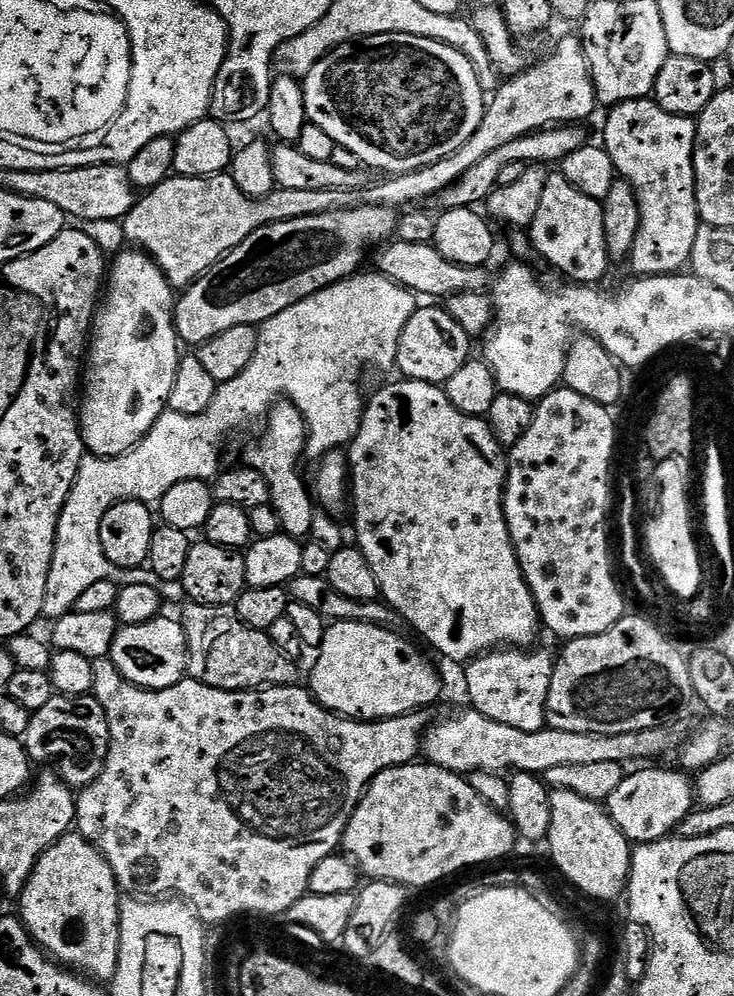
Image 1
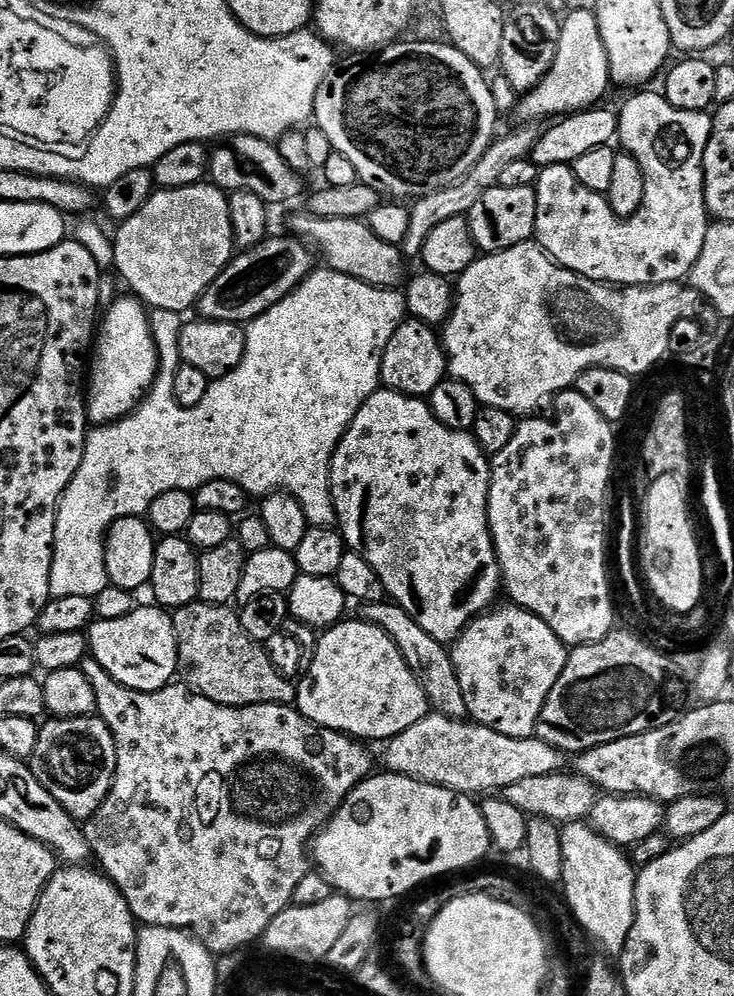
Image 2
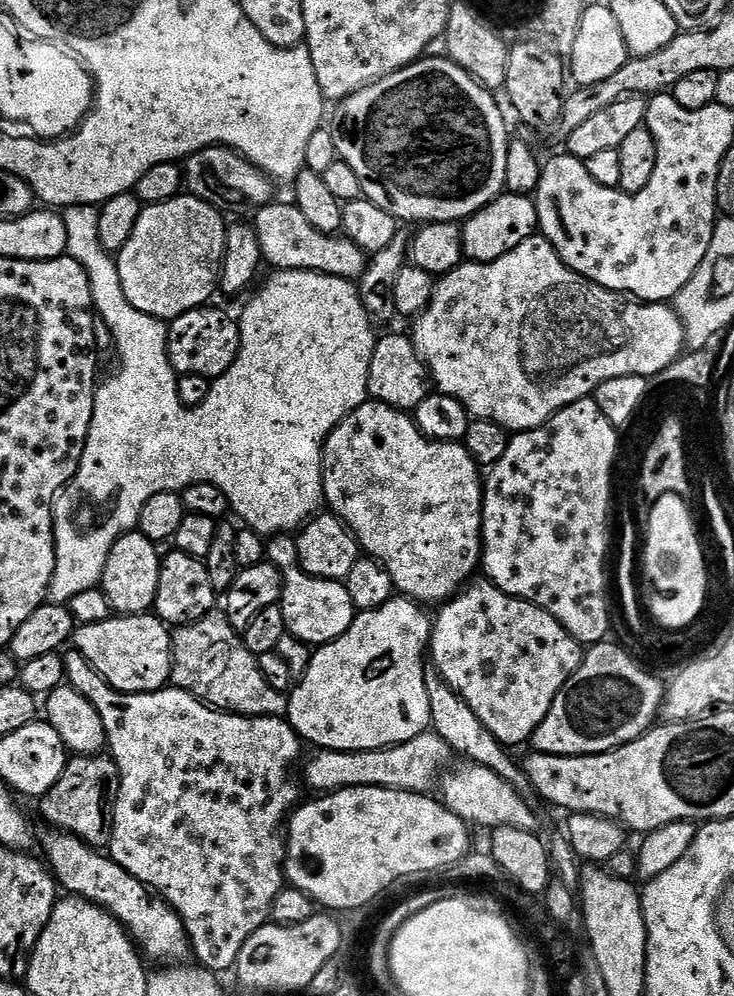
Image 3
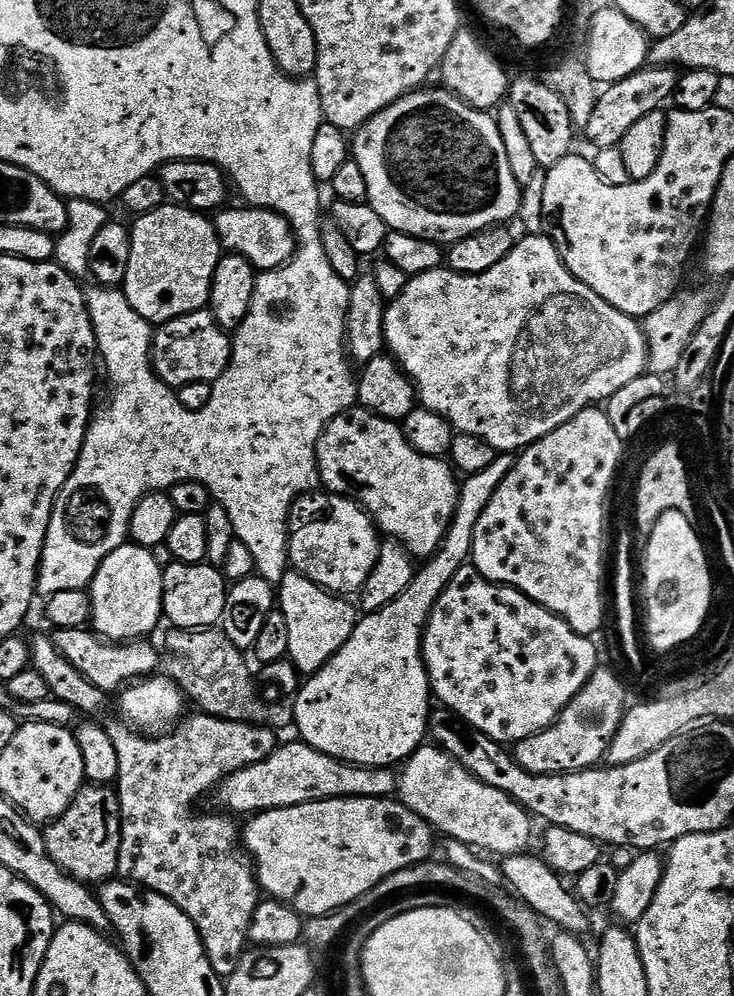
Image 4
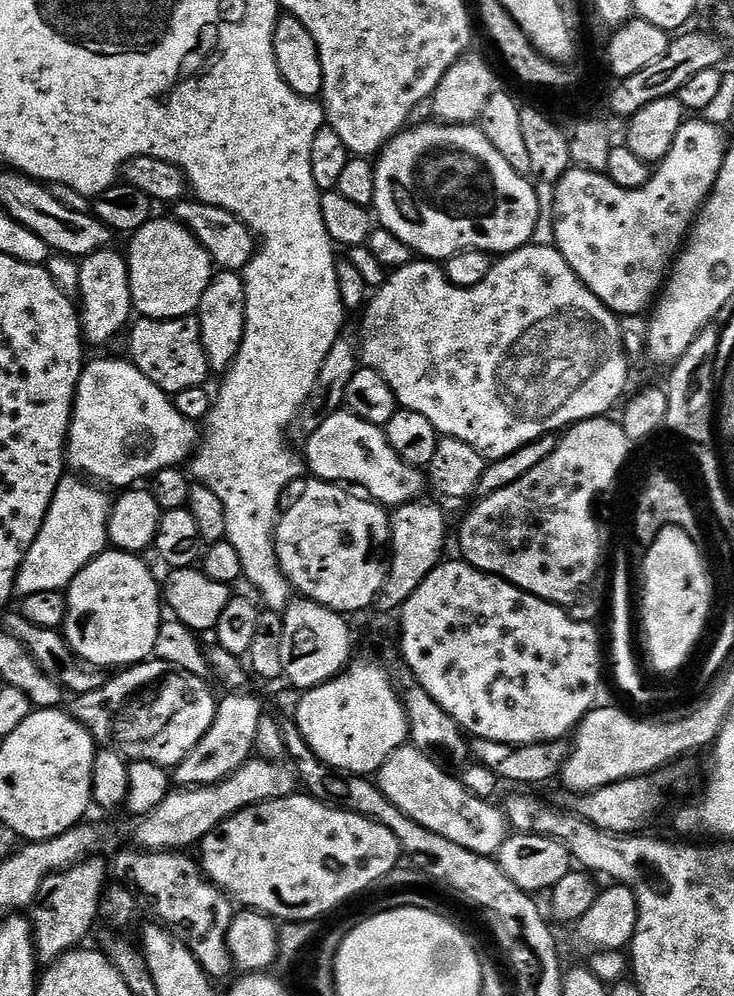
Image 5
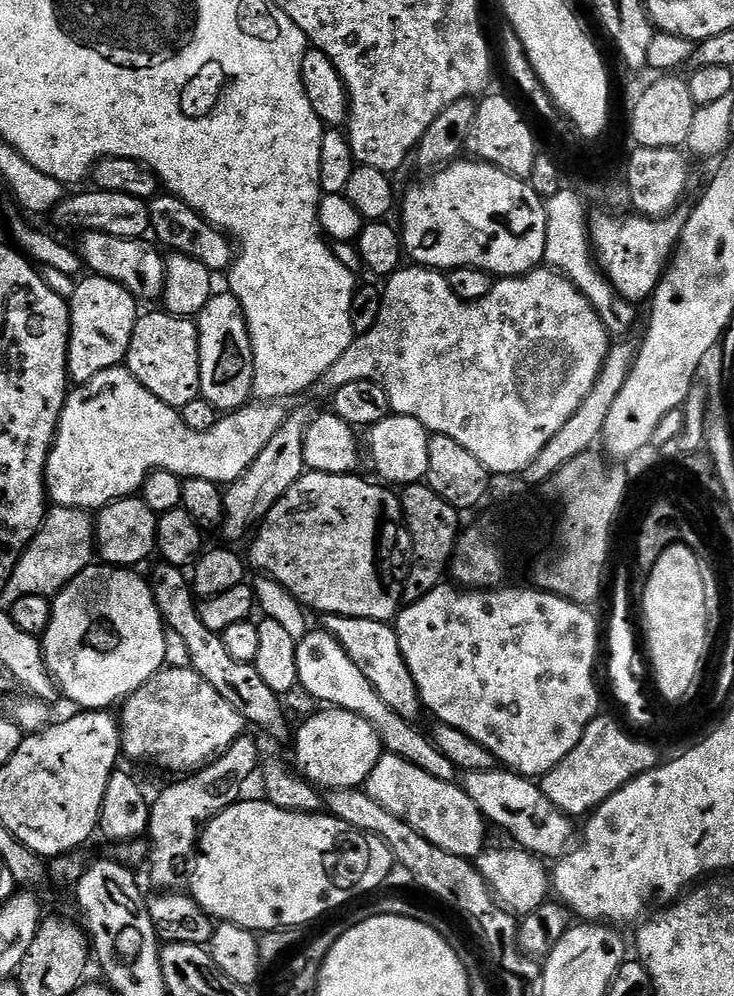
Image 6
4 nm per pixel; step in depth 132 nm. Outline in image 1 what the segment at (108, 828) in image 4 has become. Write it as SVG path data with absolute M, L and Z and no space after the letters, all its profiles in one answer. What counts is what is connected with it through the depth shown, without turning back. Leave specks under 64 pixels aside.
M89 694L83 696L54 695L42 710L32 713L30 726L26 726L26 734L22 738L25 752L29 761L36 760L40 766L47 766L62 777L69 788L79 790L90 786L102 774L102 766L106 766L106 754L110 746L110 726L106 722L106 710L96 701L96 697Z

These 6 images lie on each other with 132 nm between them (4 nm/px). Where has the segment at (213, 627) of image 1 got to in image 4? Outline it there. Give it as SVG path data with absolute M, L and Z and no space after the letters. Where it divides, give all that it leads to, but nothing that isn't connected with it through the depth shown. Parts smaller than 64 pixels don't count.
M177 628L169 631L169 636L162 644L162 652L166 657L166 672L172 677L189 701L197 704L201 713L209 716L216 716L219 720L242 720L250 724L263 724L273 730L280 728L291 729L296 723L296 709L288 702L265 702L256 693L258 689L257 681L254 679L254 672L248 669L248 664L244 661L245 653L219 628Z

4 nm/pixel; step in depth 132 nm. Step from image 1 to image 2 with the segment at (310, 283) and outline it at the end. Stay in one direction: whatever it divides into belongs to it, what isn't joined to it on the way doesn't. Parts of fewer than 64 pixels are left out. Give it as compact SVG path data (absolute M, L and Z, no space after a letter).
M291 234L274 236L265 238L258 246L233 255L222 274L214 278L212 285L199 298L199 315L203 319L247 325L249 320L266 314L270 306L282 302L282 298L289 296L305 278L313 275L313 249Z

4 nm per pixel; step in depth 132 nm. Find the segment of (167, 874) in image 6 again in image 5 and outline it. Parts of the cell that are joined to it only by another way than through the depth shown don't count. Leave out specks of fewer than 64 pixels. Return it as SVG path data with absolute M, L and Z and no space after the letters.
M236 692L219 701L216 718L202 742L174 769L174 780L180 786L195 789L201 786L215 786L223 783L244 764L253 759L258 738L258 722L266 715L264 704L248 692Z

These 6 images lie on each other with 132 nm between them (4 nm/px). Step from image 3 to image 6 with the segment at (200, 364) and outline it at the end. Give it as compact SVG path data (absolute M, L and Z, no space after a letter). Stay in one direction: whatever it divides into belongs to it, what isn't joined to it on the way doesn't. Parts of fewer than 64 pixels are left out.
M163 310L148 312L139 317L130 338L126 367L154 398L166 406L179 410L186 402L201 399L200 394L200 339L196 320L172 316Z

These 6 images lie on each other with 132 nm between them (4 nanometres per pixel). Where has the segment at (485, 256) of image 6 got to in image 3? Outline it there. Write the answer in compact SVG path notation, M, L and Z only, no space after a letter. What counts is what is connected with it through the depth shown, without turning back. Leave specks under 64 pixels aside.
M425 55L423 58L414 61L410 66L398 70L394 74L386 74L378 82L358 90L354 95L347 96L345 100L339 101L340 121L334 124L334 142L336 143L336 155L358 174L358 182L362 182L364 191L363 199L374 202L374 206L382 206L386 214L390 214L398 222L404 220L417 220L417 225L433 224L434 222L463 222L469 220L478 210L482 210L490 202L494 202L498 197L505 195L506 189L506 154L510 143L508 136L508 124L504 121L504 116L500 113L500 108L496 105L496 100L491 91L483 88L478 81L462 66L458 66L454 61L445 58L443 55Z

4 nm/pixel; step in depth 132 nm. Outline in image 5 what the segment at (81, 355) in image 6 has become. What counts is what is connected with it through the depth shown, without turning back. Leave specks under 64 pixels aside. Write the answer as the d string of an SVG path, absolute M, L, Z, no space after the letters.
M112 251L95 252L79 261L78 311L82 317L84 338L89 345L110 343L124 327L124 331L129 327L134 316L128 257L123 251Z

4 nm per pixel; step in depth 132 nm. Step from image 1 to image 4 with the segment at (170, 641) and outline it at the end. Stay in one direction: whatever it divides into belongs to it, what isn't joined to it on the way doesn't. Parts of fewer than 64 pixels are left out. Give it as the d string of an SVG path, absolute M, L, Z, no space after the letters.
M87 627L83 628L57 628L50 636L52 644L94 686L105 694L111 694L112 691L123 689L133 682L139 682L155 673L156 668L161 667L162 656L156 648L147 639L133 640L131 642L109 642L96 635L95 632Z

